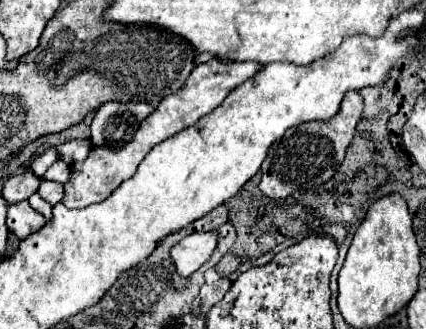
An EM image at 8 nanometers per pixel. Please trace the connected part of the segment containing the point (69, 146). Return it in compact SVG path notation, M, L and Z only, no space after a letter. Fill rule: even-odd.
M75 139L56 147L61 160L68 165L85 160L92 148L93 144L90 139Z

